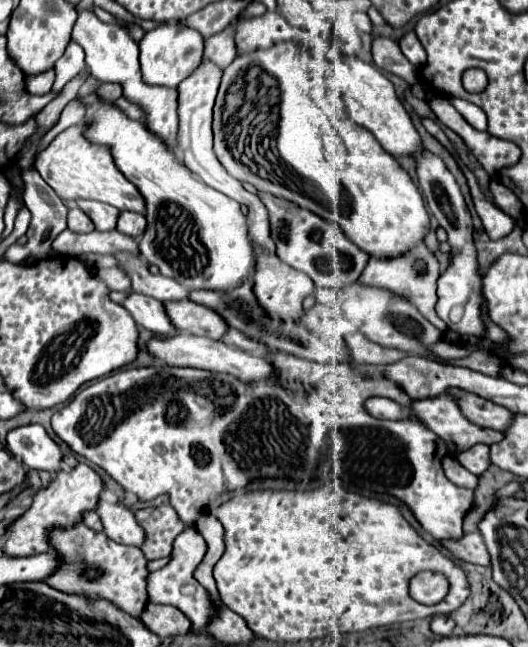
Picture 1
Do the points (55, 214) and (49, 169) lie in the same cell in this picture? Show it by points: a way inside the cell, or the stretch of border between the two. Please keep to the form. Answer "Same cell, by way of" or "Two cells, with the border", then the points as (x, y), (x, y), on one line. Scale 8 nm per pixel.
Two cells, with the border (39, 150), (35, 154), (33, 170), (40, 174), (40, 177), (54, 189), (56, 195), (63, 202), (68, 204)

